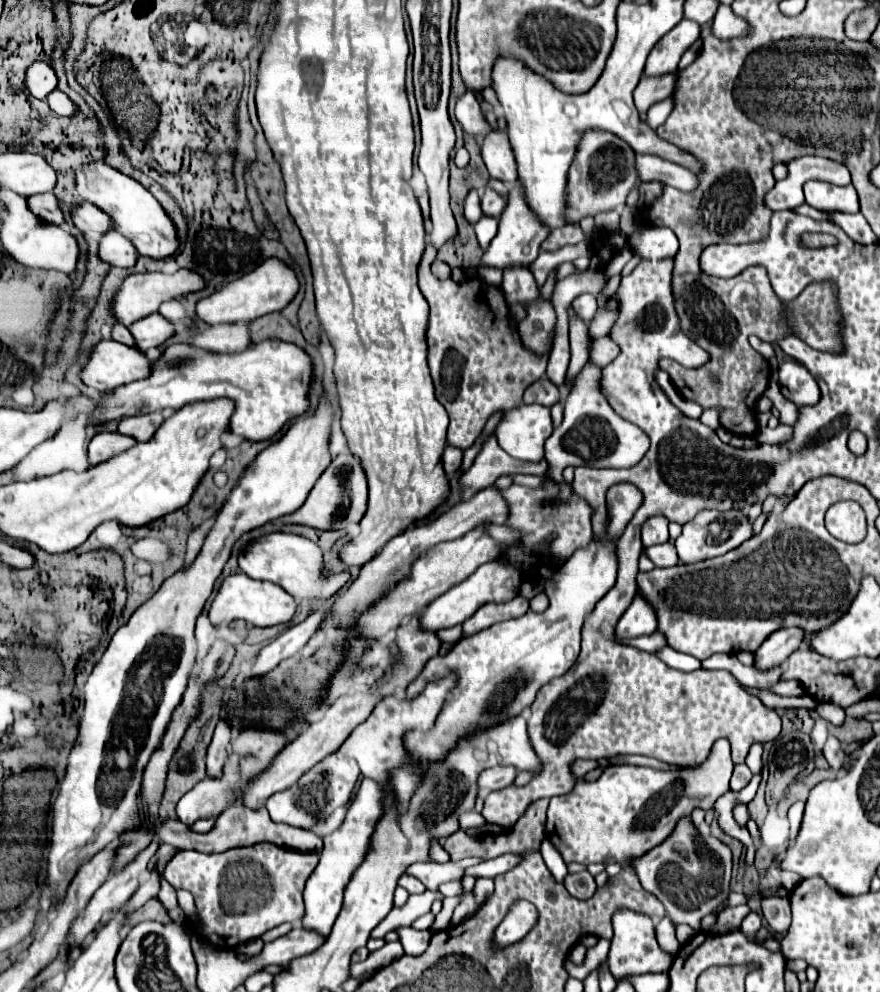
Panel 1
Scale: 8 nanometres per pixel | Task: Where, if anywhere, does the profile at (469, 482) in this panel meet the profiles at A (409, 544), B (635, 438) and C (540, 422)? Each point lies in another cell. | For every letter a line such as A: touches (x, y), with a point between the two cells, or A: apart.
A: touches (479, 491)
B: touches (548, 464)
C: touches (510, 455)

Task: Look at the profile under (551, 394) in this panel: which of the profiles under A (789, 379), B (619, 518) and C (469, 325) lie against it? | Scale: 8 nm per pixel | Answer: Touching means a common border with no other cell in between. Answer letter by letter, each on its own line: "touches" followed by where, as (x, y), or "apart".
A: apart
B: apart
C: touches (528, 386)

